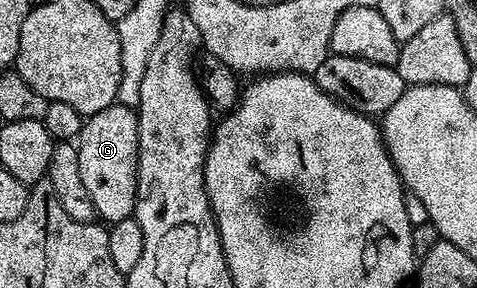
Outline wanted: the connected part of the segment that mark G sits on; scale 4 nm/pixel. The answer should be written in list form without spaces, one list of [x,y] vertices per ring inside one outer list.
[[[115,101],[108,109],[89,116],[76,140],[80,181],[92,197],[95,216],[112,225],[134,214],[138,192],[138,113],[133,107]]]

